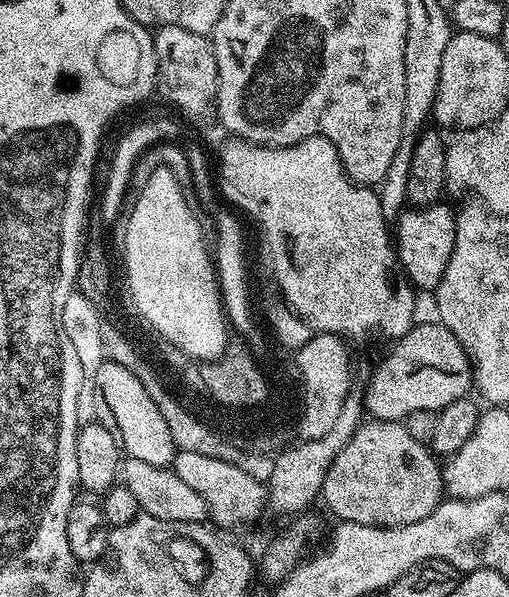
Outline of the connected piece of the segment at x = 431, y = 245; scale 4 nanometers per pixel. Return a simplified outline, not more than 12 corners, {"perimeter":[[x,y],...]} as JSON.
{"perimeter":[[406,207],[395,256],[414,289],[435,290],[455,250],[454,209]]}

